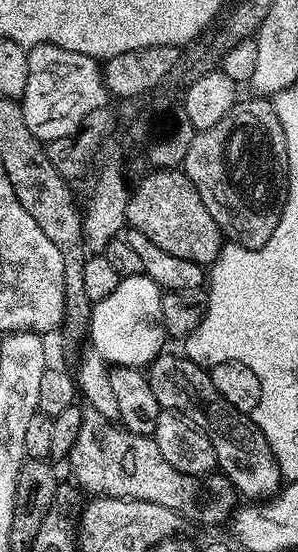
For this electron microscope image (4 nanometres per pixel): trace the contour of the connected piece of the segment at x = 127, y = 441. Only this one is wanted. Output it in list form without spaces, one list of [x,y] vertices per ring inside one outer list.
[[[88,406],[83,410],[83,426],[79,429],[75,445],[71,445],[68,463],[73,474],[72,482],[86,496],[110,495],[116,499],[151,501],[155,505],[175,509],[175,513],[182,515],[190,524],[225,523],[239,507],[238,493],[226,475],[181,473],[159,453],[152,437],[131,433],[120,422],[103,417],[103,413],[95,413],[95,409]]]

